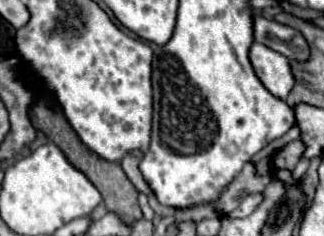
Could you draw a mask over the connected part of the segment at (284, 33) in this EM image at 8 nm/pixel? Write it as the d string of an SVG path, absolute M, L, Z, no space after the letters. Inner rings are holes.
M253 16L253 38L255 42L265 44L287 58L303 60L307 56L307 44L297 30L263 16Z

